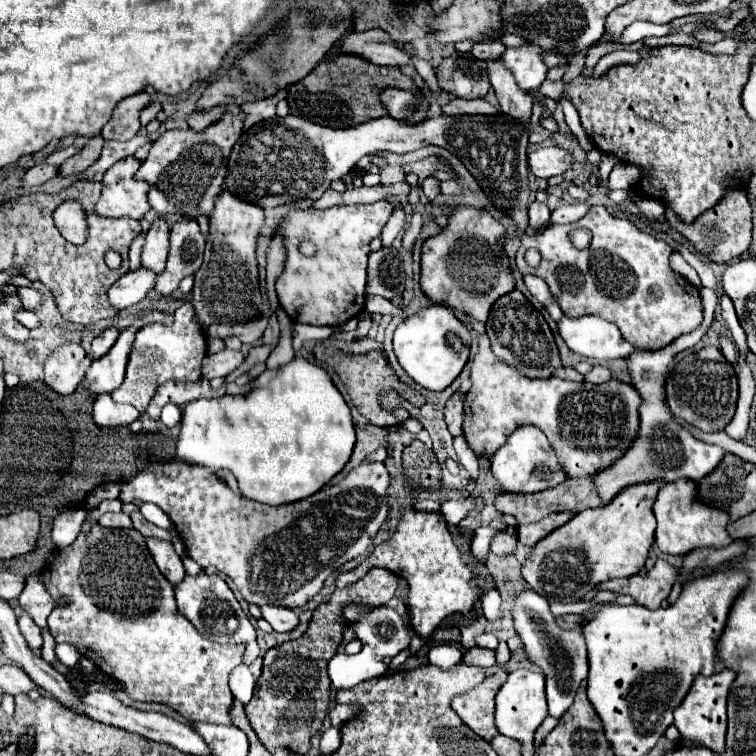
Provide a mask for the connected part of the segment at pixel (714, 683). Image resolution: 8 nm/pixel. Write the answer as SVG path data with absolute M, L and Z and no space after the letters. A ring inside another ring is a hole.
M724 669L722 673L714 673L710 677L698 677L686 695L686 701L674 711L674 725L678 727L680 735L690 741L700 741L714 753L724 753L724 739L726 739L726 699L736 673Z

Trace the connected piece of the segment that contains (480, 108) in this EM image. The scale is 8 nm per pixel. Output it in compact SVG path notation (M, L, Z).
M452 99L444 109L444 115L496 115L496 107L492 107L484 99Z

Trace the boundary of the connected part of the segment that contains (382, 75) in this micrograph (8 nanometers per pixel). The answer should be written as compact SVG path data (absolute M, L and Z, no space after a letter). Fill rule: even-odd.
M338 53L334 57L322 59L304 79L286 87L286 91L288 91L288 105L292 115L308 119L318 125L344 129L344 127L366 123L370 119L386 117L388 111L380 101L380 93L386 87L410 89L412 93L418 93L416 83L410 77L406 77L400 69L380 67L358 55ZM342 89L350 89L350 91L342 91Z

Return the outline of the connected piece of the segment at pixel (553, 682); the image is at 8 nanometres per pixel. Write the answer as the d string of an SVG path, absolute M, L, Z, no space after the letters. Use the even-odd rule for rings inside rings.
M522 591L512 605L514 627L524 641L524 649L528 657L538 663L546 675L546 697L548 697L548 715L560 719L564 711L572 705L576 689L580 681L588 675L588 659L586 645L582 641L580 629L564 631L556 625L556 619L550 613L550 605L544 597L534 591Z

